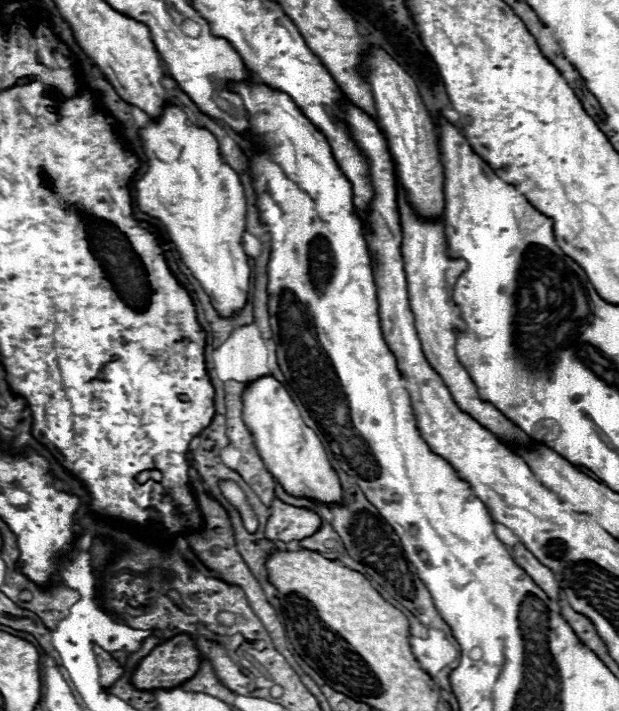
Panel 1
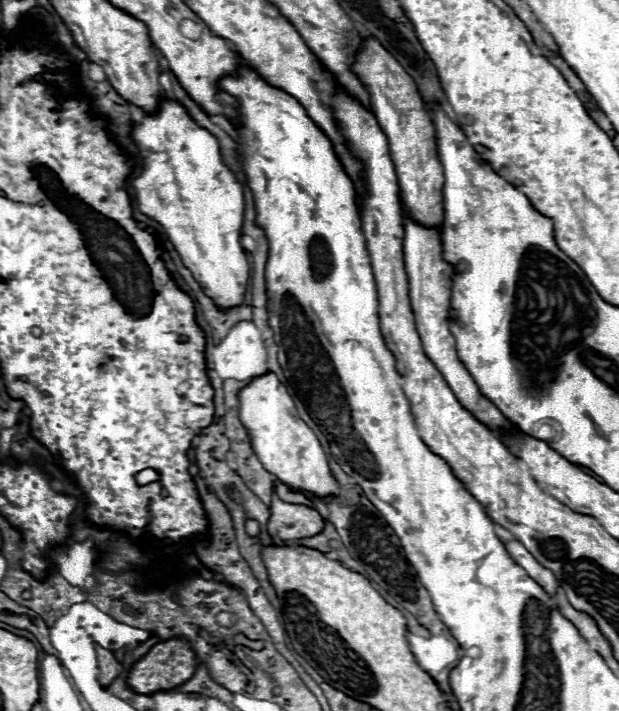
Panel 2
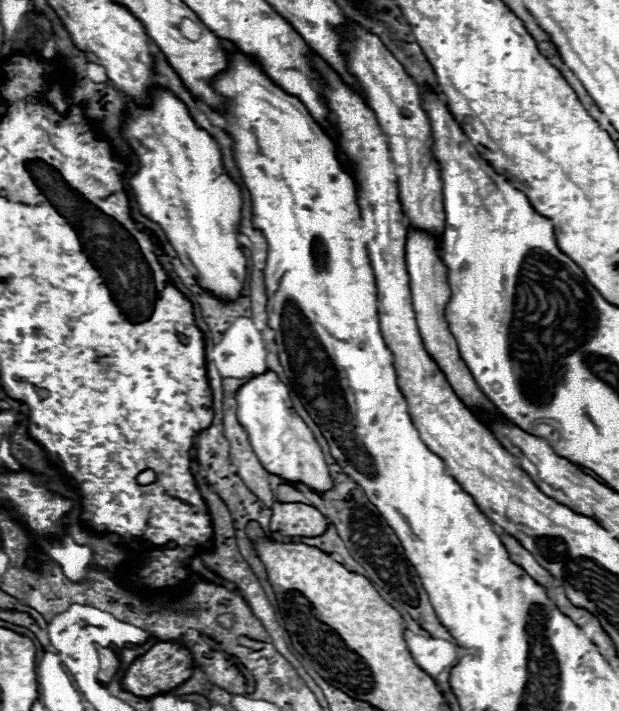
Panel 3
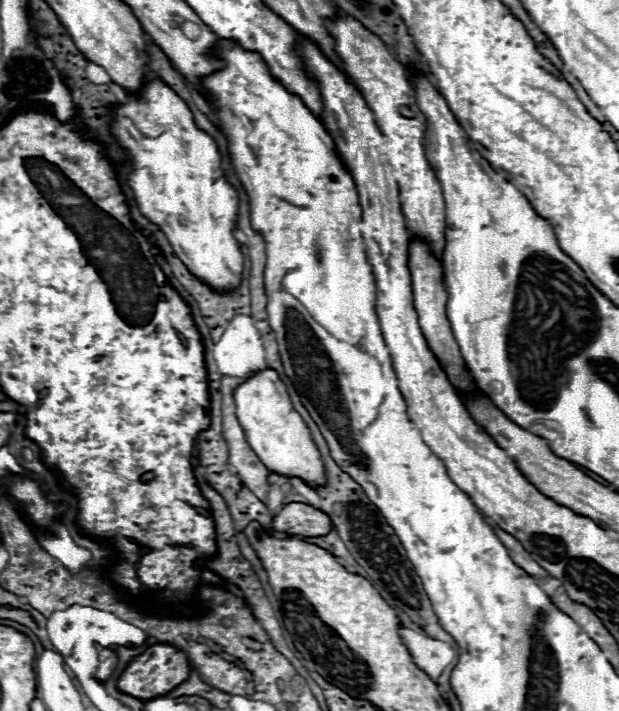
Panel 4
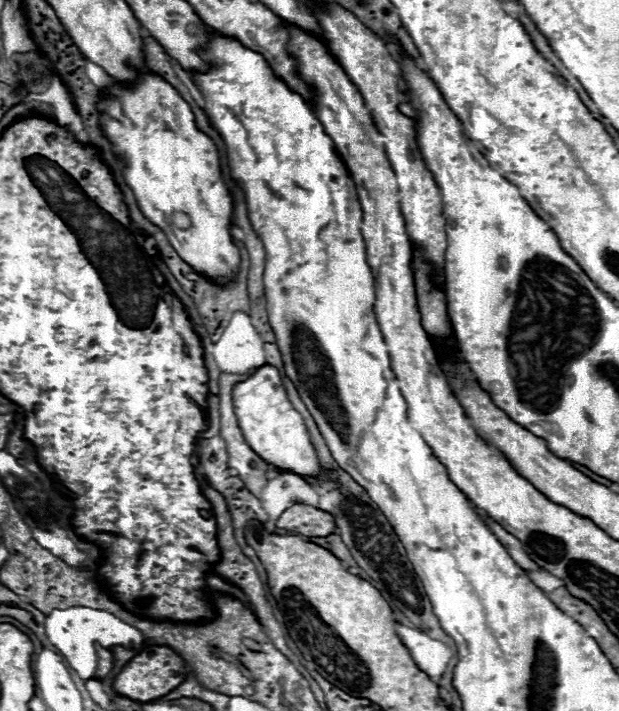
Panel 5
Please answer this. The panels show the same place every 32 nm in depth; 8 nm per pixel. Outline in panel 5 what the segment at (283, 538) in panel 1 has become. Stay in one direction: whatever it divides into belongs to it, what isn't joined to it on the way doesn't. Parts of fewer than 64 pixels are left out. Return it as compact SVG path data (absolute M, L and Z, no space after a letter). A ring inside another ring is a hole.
M294 504L286 508L276 520L276 528L302 536L328 536L336 532L334 518L328 512L304 504Z

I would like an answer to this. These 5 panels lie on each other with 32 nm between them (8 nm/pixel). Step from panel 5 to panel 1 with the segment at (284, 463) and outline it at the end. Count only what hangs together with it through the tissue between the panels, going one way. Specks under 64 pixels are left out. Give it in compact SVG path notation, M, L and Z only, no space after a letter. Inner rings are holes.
M274 376L258 378L244 392L244 422L252 430L256 450L264 460L268 472L280 482L280 486L296 498L308 498L330 504L342 504L342 486L336 476L326 448L312 428L308 428L288 394L288 390Z

